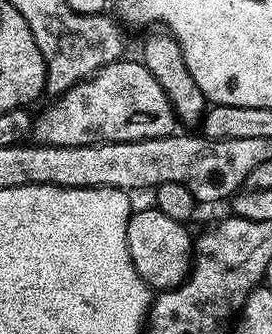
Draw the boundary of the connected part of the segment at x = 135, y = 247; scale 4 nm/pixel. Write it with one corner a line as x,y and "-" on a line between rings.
148,209
136,210
127,226
129,257
137,273
152,289
174,289
185,282
193,262
193,235
184,224
165,217
165,213

